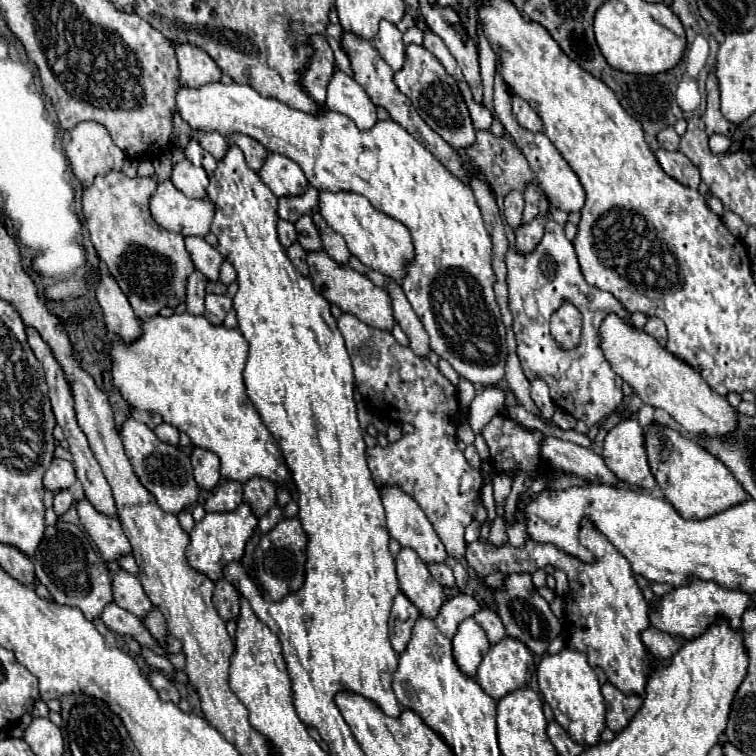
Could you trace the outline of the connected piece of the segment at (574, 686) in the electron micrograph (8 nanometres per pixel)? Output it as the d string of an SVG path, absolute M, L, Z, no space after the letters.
M564 647L556 655L544 655L538 665L538 687L544 701L550 705L554 719L568 731L568 735L582 745L600 743L600 733L606 727L606 705L600 693L600 683L594 669L588 665L584 653Z

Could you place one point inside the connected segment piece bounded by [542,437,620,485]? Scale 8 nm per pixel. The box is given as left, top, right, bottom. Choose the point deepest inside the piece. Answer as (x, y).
(569, 457)

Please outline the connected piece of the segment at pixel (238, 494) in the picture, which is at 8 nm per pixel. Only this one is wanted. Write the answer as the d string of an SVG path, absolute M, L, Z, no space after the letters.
M226 481L222 483L206 501L206 511L228 513L234 511L242 503L242 483Z

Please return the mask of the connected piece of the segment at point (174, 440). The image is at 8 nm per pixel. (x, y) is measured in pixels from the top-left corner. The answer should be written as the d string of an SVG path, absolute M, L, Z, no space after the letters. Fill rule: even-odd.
M160 423L156 429L154 429L156 437L168 445L178 445L178 429L174 425L168 425L168 423Z

